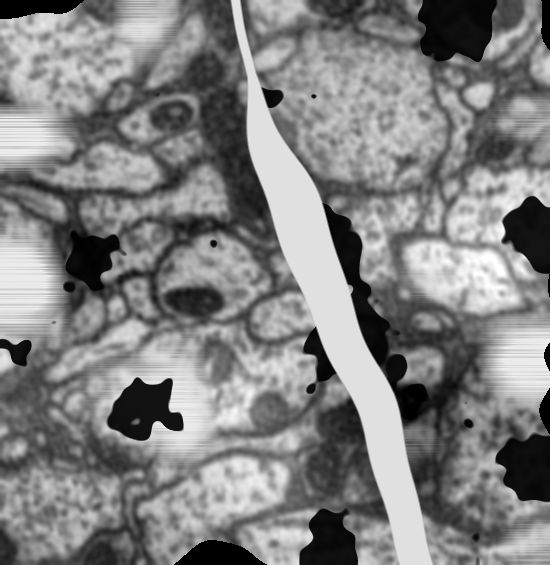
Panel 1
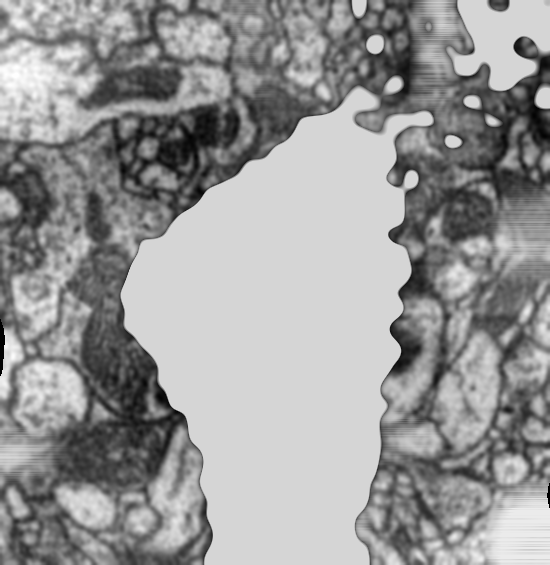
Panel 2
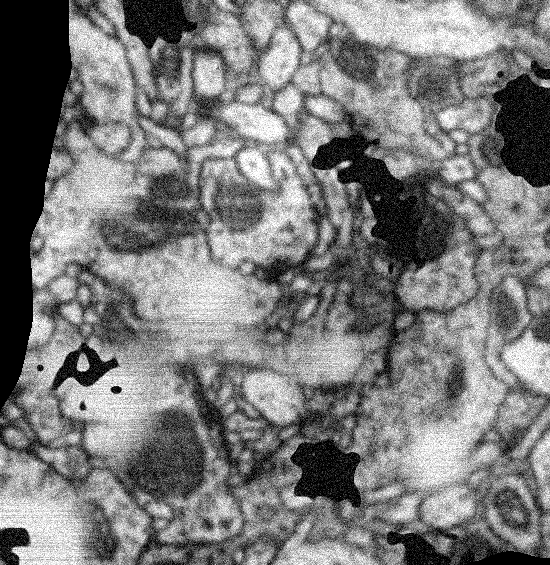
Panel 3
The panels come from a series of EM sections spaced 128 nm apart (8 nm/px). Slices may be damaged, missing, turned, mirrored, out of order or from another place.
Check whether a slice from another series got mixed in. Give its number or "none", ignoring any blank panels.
1

